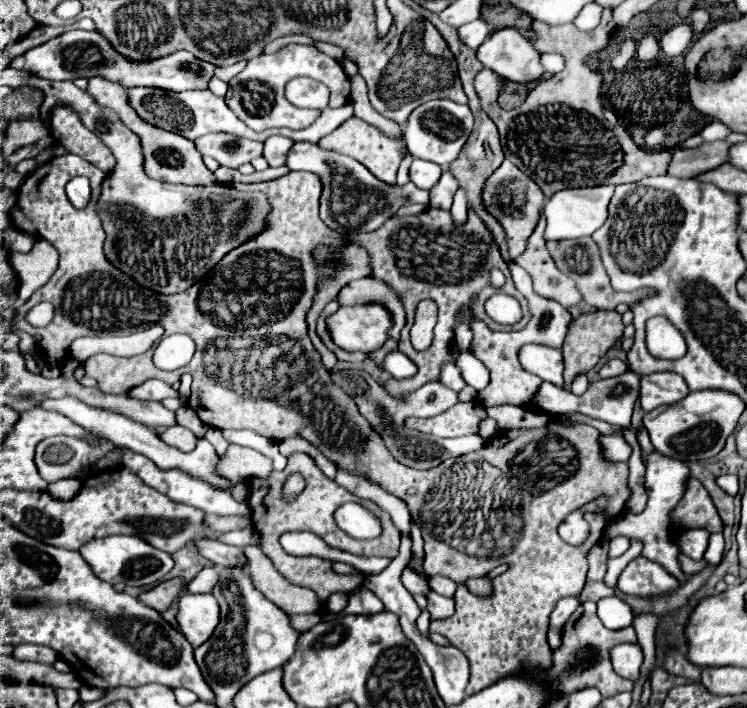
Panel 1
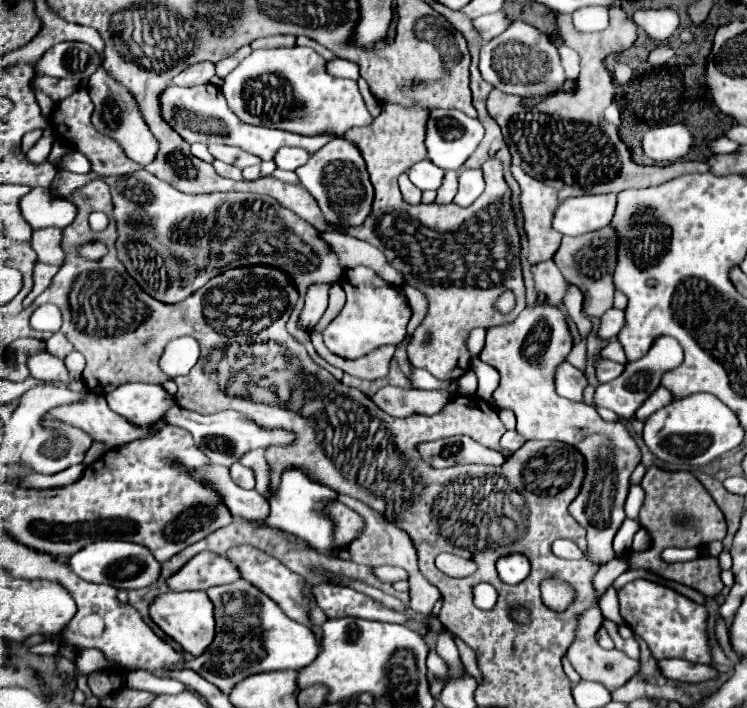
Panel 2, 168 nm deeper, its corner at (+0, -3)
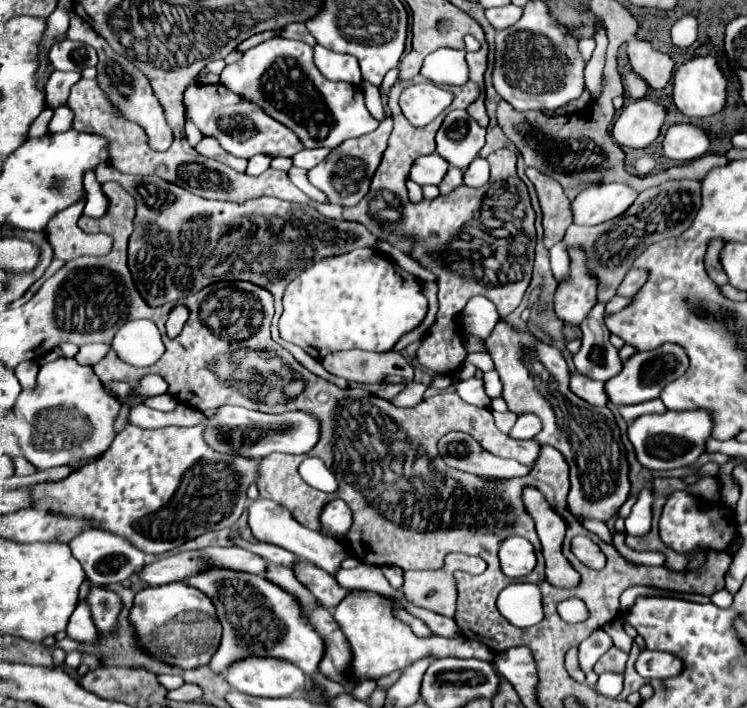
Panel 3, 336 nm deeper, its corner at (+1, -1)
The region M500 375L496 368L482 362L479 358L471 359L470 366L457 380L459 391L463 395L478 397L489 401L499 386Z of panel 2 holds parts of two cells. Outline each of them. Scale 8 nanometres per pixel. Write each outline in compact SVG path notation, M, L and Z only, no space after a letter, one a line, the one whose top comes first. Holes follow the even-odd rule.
M479 358L471 359L470 368L477 376L477 389L474 397L489 401L493 397L496 387L499 386L500 375L496 368L482 362Z
M469 367L468 370L466 370L466 372L464 372L464 374L462 374L457 381L460 385L459 391L462 395L475 395L475 391L477 389L477 376L472 368Z

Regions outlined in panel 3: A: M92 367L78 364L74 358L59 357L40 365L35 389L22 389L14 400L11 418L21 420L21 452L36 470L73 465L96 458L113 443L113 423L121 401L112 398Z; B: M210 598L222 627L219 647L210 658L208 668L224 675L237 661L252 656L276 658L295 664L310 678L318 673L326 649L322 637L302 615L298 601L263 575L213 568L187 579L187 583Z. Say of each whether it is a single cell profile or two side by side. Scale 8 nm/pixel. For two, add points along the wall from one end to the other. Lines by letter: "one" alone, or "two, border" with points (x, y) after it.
A: one
B: one

